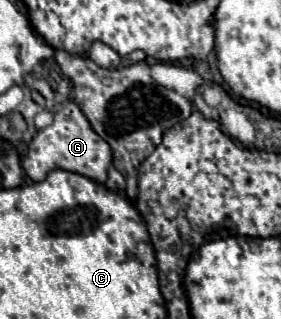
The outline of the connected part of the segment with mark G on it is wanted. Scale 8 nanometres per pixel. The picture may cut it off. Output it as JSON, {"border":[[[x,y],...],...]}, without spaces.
{"border":[[[68,99],[62,109],[54,111],[54,123],[40,129],[36,137],[30,141],[28,155],[24,157],[22,167],[32,181],[42,181],[52,169],[64,169],[64,171],[74,171],[84,177],[90,177],[98,183],[104,183],[110,163],[112,163],[112,151],[108,143],[94,133],[80,105]]]}

